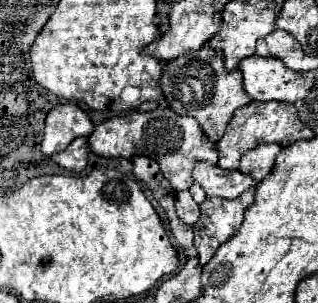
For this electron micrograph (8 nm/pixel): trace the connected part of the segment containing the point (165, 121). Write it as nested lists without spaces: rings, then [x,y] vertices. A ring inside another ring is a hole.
[[[167,105],[147,113],[133,111],[133,113],[103,121],[101,125],[95,127],[95,131],[89,135],[87,141],[91,151],[101,157],[131,159],[133,155],[145,155],[149,159],[155,159],[161,167],[163,177],[173,185],[175,191],[185,191],[193,185],[191,171],[195,163],[217,165],[217,149],[203,137],[199,123],[193,117],[177,115]]]

